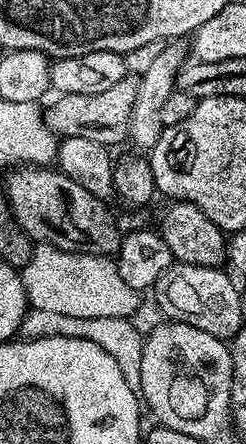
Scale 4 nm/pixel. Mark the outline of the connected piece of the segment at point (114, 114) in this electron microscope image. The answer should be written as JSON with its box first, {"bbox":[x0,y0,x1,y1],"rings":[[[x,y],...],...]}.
{"bbox":[43,76,137,148],"rings":[[[129,76],[118,80],[106,92],[94,92],[93,94],[61,94],[53,97],[48,110],[43,111],[44,123],[55,134],[57,139],[70,136],[82,136],[85,140],[94,140],[98,144],[109,148],[115,148],[121,141],[125,141],[128,125],[130,124],[130,112],[134,112],[134,96],[136,95],[137,79]]]}

